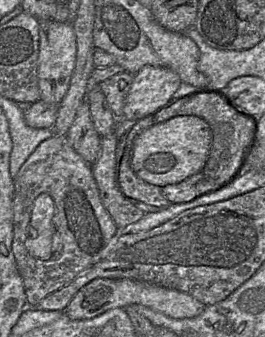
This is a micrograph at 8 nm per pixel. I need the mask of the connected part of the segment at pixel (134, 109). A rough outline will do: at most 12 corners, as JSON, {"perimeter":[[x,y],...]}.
{"perimeter":[[168,68],[134,74],[123,119],[138,121],[172,101],[181,83]]}

